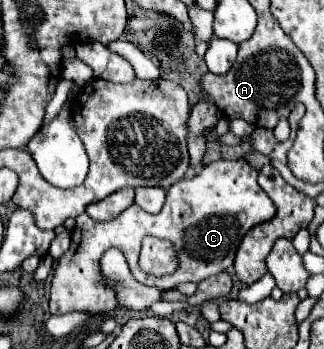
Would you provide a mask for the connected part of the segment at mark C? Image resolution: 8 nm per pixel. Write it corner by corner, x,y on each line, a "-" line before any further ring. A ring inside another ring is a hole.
216,160
204,166
194,178
184,178
176,182
168,194
164,208
150,216
136,204
128,206
114,220
96,222
86,214
76,218
76,228
72,230
70,250
58,260
52,288
50,288
50,314
66,314
74,310
86,312
110,312
116,308
114,290
108,284
100,284
100,258
108,248
118,248
124,252
132,276
146,286
156,286
160,290
170,290
182,282
202,282
218,272
234,270
234,256
244,234
262,222
268,222
276,214
272,198
256,182
258,170
246,160
-
144,236
166,238
176,246
180,256
180,266
176,274
170,276
148,276
138,266
140,242

